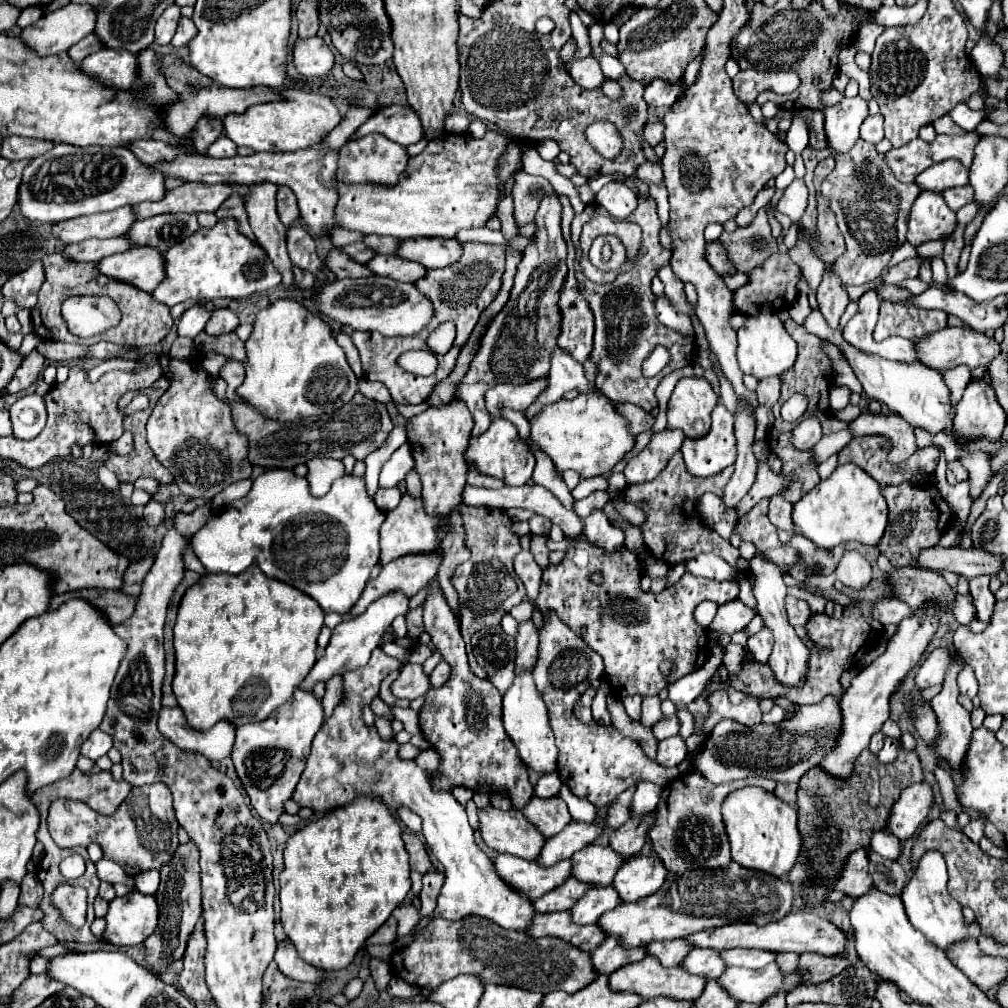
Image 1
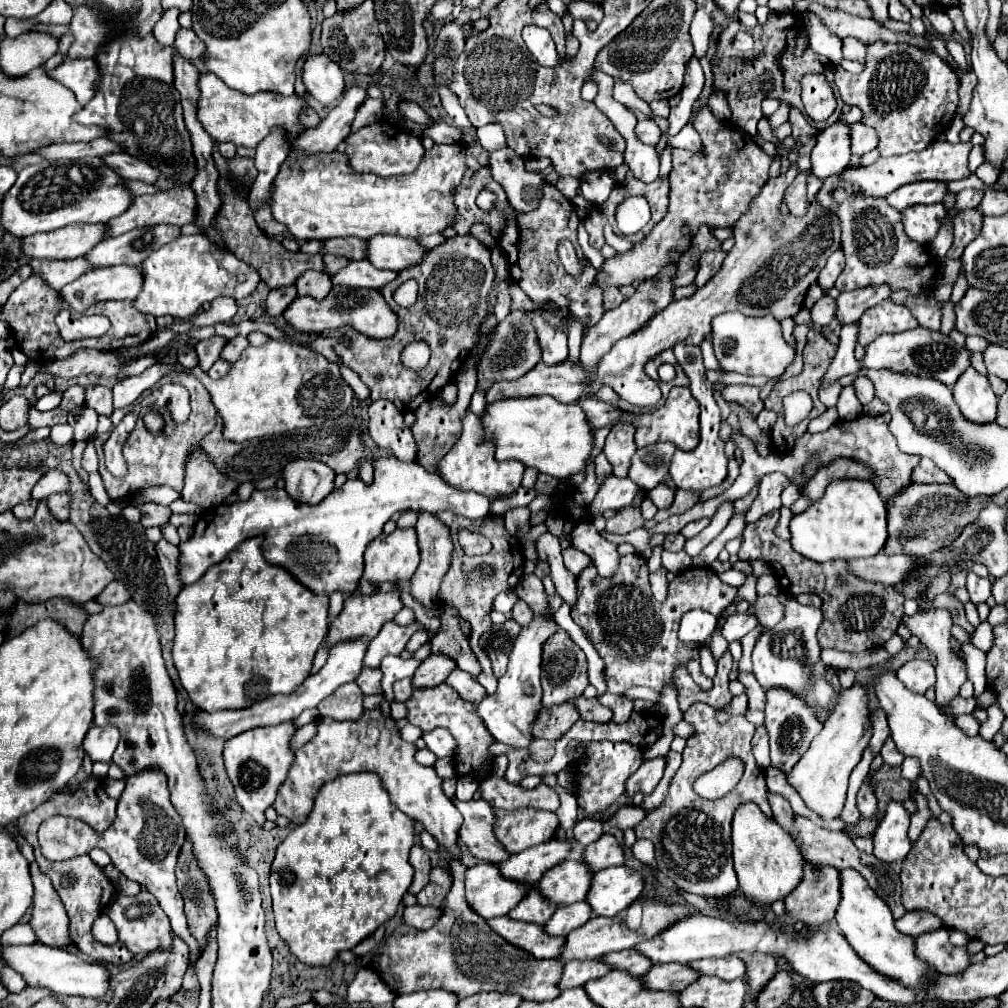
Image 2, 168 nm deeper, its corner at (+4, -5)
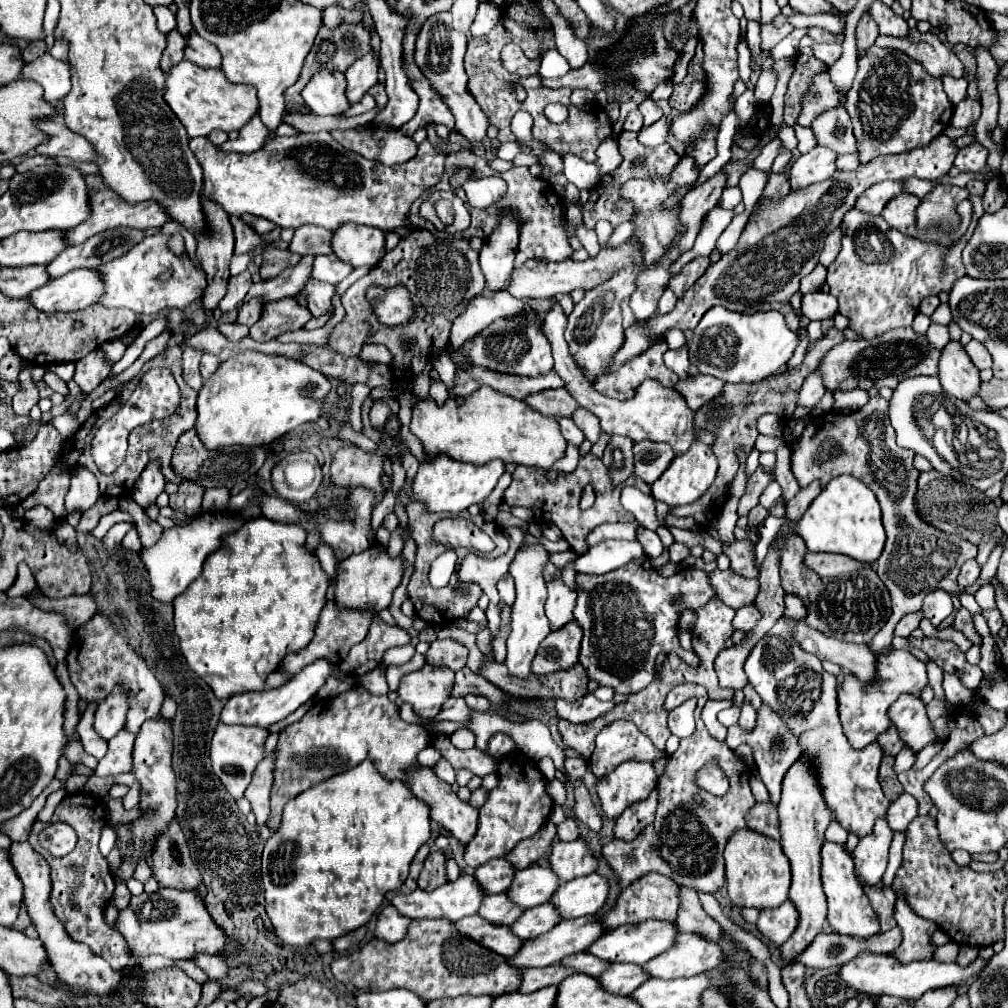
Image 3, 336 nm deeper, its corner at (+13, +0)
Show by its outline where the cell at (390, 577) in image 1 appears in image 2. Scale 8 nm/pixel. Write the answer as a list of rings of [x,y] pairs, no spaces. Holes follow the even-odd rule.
[[[396,586],[392,592],[378,592],[374,596],[356,596],[356,594],[350,594],[346,600],[344,600],[344,610],[330,622],[330,632],[328,632],[328,638],[326,638],[326,646],[336,646],[340,642],[350,642],[350,640],[366,640],[366,638],[374,638],[380,628],[394,620],[394,616],[400,612],[402,608],[402,600],[400,600],[400,588]]]

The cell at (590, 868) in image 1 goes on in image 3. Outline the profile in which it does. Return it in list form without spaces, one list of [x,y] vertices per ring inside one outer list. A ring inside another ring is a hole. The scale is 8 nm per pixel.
[[[535,863],[517,873],[509,889],[509,897],[513,897],[513,901],[523,909],[531,909],[541,903],[547,903],[553,897],[553,893],[557,893],[557,889],[559,879],[553,873],[553,869]]]

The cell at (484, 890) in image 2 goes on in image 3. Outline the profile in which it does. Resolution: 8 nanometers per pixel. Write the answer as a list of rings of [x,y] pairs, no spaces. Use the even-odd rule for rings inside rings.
[[[463,873],[459,875],[457,881],[453,883],[445,883],[443,887],[435,889],[433,893],[425,893],[421,889],[415,889],[413,893],[403,894],[395,893],[395,897],[391,899],[391,903],[399,909],[399,913],[411,917],[411,919],[435,919],[435,917],[447,917],[451,921],[459,921],[461,917],[467,917],[467,915],[475,915],[481,907],[481,901],[485,897],[485,891],[483,887],[479,885],[479,881],[469,875],[469,873]]]

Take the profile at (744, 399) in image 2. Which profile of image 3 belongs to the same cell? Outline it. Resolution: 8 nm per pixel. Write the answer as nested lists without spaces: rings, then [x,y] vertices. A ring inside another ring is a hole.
[[[697,375],[697,377],[689,377],[689,381],[679,381],[675,389],[685,397],[687,405],[693,411],[697,411],[701,405],[711,403],[715,397],[723,393],[725,381],[711,375]]]

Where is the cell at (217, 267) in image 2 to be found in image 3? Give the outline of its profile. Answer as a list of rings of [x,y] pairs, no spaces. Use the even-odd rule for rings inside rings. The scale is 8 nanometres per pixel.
[[[151,235],[145,237],[139,245],[135,245],[129,253],[119,259],[113,259],[99,267],[105,281],[105,293],[101,297],[101,305],[109,307],[125,307],[135,313],[155,315],[161,309],[185,309],[195,299],[201,299],[207,287],[207,275],[201,267],[195,267],[193,259],[183,253],[175,255],[169,249],[171,235]],[[171,271],[167,281],[159,281],[159,275]]]

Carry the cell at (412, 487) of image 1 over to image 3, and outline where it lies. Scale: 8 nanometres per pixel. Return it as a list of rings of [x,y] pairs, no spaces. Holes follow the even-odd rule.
[[[401,525],[391,533],[391,541],[389,541],[389,545],[387,545],[387,551],[389,551],[389,555],[393,555],[393,557],[401,555],[401,549],[403,549],[403,537],[401,537],[401,533],[403,533],[403,527],[401,527]]]

